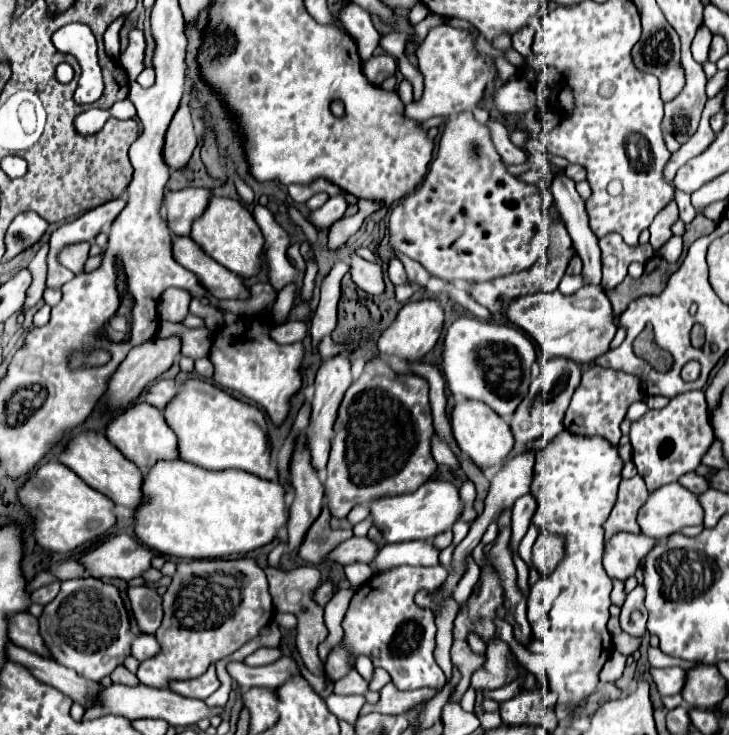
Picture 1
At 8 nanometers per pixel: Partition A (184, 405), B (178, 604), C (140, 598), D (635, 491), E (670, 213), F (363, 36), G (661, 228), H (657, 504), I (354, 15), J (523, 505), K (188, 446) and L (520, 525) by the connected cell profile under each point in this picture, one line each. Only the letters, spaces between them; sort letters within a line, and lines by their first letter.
A K
B
C
D
E G
F I
H
J L

